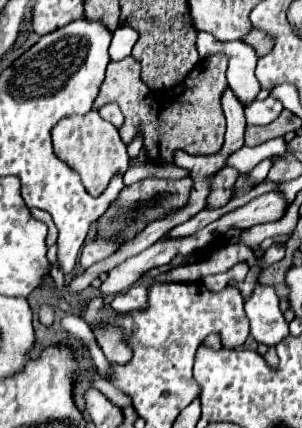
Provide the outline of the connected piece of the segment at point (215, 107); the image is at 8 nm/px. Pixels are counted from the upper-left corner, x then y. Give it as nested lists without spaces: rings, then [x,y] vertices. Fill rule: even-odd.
[[[221,54],[201,60],[189,72],[185,82],[159,96],[159,112],[155,112],[153,92],[139,78],[141,66],[137,60],[127,56],[121,62],[109,62],[105,82],[101,84],[93,108],[99,110],[111,102],[119,104],[125,114],[125,122],[119,129],[123,143],[129,145],[137,132],[143,132],[143,146],[155,162],[171,162],[175,150],[185,150],[191,155],[215,154],[223,146],[226,129],[225,116],[221,110],[221,94],[227,86],[225,70],[227,58]]]

